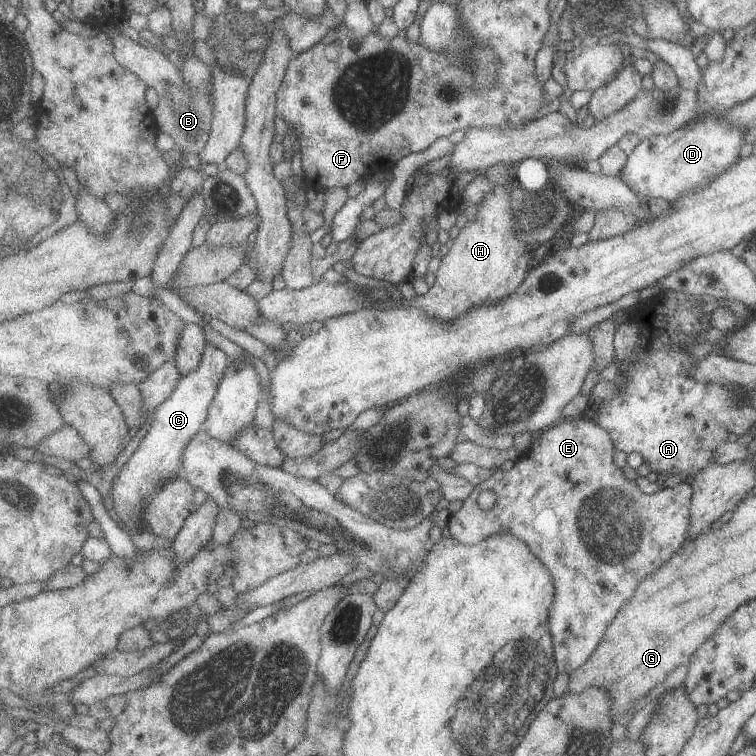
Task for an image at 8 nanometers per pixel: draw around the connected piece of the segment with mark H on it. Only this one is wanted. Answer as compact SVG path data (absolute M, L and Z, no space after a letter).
M491 185L492 189L477 203L474 219L462 222L449 252L441 258L433 286L424 295L413 296L409 301L410 306L423 308L441 322L453 322L467 314L467 310L483 304L497 304L513 294L526 278L529 252L525 254L525 244L513 230L511 191L507 186Z

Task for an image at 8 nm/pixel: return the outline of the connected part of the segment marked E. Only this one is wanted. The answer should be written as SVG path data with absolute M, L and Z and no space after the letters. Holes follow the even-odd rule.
M565 418L539 432L536 435L535 442L525 452L520 454L520 457L513 464L509 471L501 471L496 469L494 473L489 475L486 480L483 480L479 484L473 487L473 490L469 493L469 496L464 500L464 505L456 512L449 514L448 530L450 536L453 536L455 540L463 542L463 544L473 545L479 541L485 540L493 536L493 534L499 534L499 532L509 532L511 536L515 536L517 540L523 540L527 544L529 550L533 550L533 556L547 568L551 580L553 580L553 588L555 588L555 594L553 594L553 602L549 606L549 612L547 612L547 630L551 634L551 642L553 642L554 660L557 666L557 672L562 674L568 674L572 670L579 668L583 664L595 647L599 644L607 626L611 624L611 620L619 608L623 606L625 600L629 600L637 588L637 584L647 578L649 574L653 574L655 570L659 570L661 564L665 564L673 553L683 544L685 538L687 538L687 526L689 526L689 508L690 500L692 496L692 488L688 482L679 483L673 487L667 487L665 489L658 490L657 492L647 495L641 492L636 482L633 480L627 480L625 474L621 472L621 469L617 468L611 460L611 454L614 452L614 446L611 442L611 438L607 431L603 430L601 426L593 424L590 421L577 418ZM481 490L493 490L497 494L497 502L491 510L479 510L475 498Z

